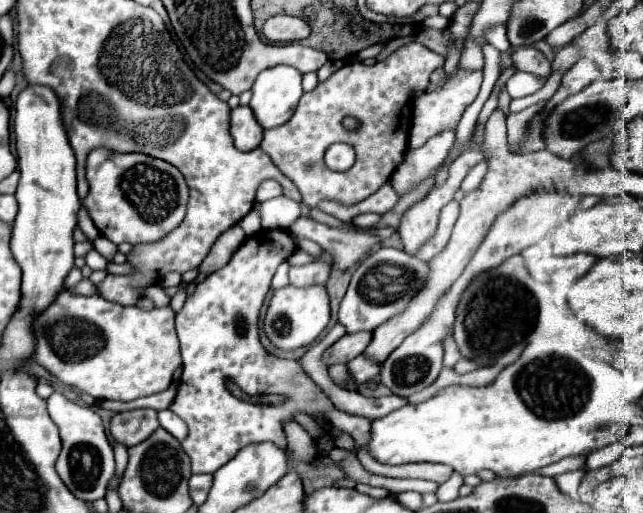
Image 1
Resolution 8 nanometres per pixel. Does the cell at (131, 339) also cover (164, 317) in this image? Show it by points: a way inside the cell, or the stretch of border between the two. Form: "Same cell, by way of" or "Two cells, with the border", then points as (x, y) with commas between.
Same cell, by way of (133, 342), (155, 325)

